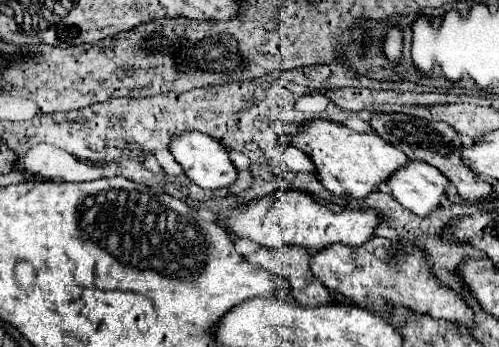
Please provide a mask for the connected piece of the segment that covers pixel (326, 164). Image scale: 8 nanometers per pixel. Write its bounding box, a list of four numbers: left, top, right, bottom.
[292,119,410,201]

